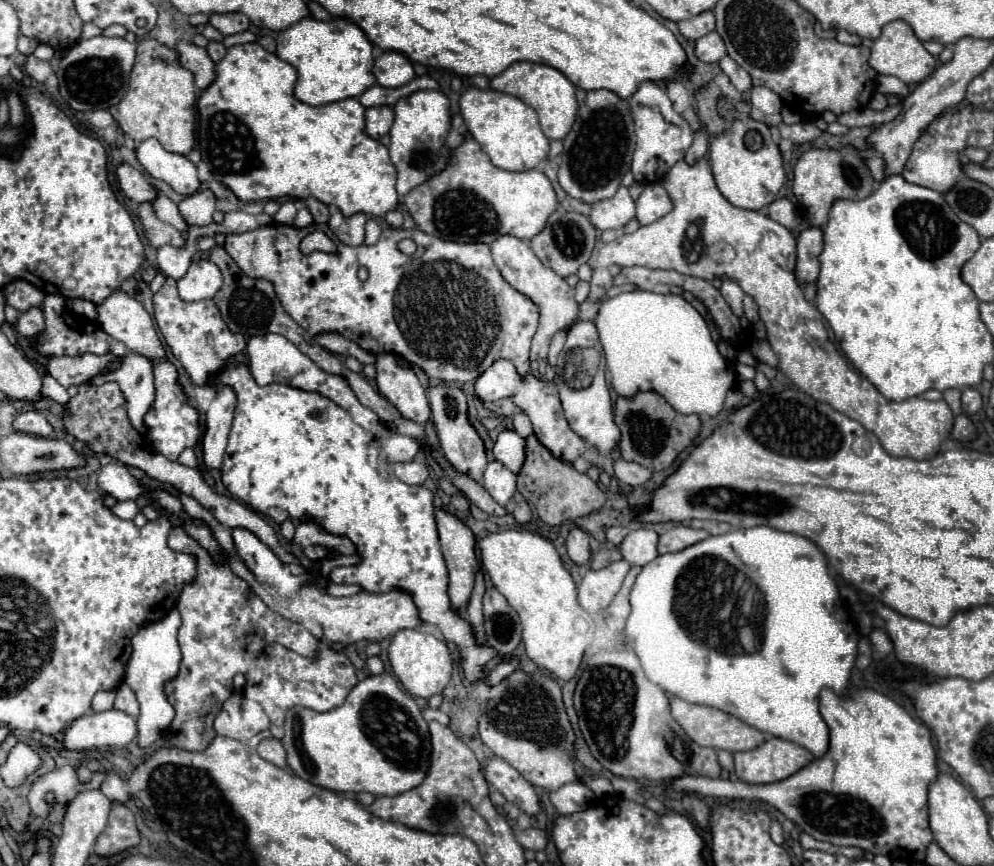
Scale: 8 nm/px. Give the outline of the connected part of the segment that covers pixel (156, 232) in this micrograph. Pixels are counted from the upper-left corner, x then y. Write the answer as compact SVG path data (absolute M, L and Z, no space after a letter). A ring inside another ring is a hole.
M149 202L139 204L139 222L141 222L143 232L145 232L145 236L147 236L147 240L149 240L149 244L153 248L161 248L165 244L179 246L179 248L185 246L185 238L181 236L181 232L177 228L165 224L165 222L161 222L155 216L155 212L153 212Z

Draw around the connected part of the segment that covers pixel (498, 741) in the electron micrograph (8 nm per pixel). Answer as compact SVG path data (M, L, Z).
M533 674L525 680L507 682L501 696L487 702L487 708L479 720L479 736L495 756L509 762L533 786L553 792L563 784L577 780L573 770L575 734L565 714L561 688L557 680L549 676Z

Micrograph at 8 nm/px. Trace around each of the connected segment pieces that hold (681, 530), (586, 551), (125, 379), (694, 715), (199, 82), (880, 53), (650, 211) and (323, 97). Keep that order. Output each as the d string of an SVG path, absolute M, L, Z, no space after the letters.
M671 526L659 536L659 554L665 552L679 552L681 548L687 548L689 544L695 544L699 540L705 540L709 536L707 530L695 530L689 526Z
M573 528L567 538L567 552L575 564L585 564L591 557L590 537L585 530Z
M127 352L121 364L97 378L91 380L93 384L103 382L117 382L125 402L131 426L139 434L149 434L149 426L145 424L145 414L153 408L155 402L155 378L153 378L153 362L137 352Z
M671 698L671 714L673 718L677 720L677 724L685 730L685 734L701 744L701 746L709 746L709 748L715 748L715 750L729 750L729 752L739 752L739 750L749 750L749 748L755 748L759 746L763 740L765 740L765 734L751 728L749 724L741 722L739 718L727 714L727 712L721 712L717 708L709 708L709 706L699 706L699 704L691 704L691 702L685 702L681 698Z
M179 40L179 42L175 42L173 50L179 54L179 64L183 68L187 68L189 72L193 72L195 86L199 90L203 90L205 86L209 86L213 82L213 60L209 58L205 48Z
M893 20L887 26L883 26L881 36L873 42L871 46L871 56L869 56L869 66L878 75L897 76L905 84L919 84L925 80L937 66L937 60L923 48L921 40L915 36L911 26L903 20Z
M647 184L637 200L637 220L643 226L653 224L661 216L665 216L671 208L673 208L673 204L671 204L667 192L663 190L663 186Z
M303 18L277 36L277 56L297 70L295 98L311 106L357 98L371 88L375 84L371 50L373 46L365 34L345 18L333 22Z

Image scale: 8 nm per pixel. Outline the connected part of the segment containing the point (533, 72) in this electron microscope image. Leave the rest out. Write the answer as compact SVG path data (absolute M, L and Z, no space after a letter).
M517 62L517 64L511 64L499 76L491 78L489 86L493 90L517 96L519 100L523 100L525 104L535 108L535 112L539 114L541 130L549 140L563 140L565 134L569 132L569 128L573 126L573 120L575 120L575 114L577 114L575 86L567 80L567 76L563 72L559 72L553 66L531 64L531 62Z

